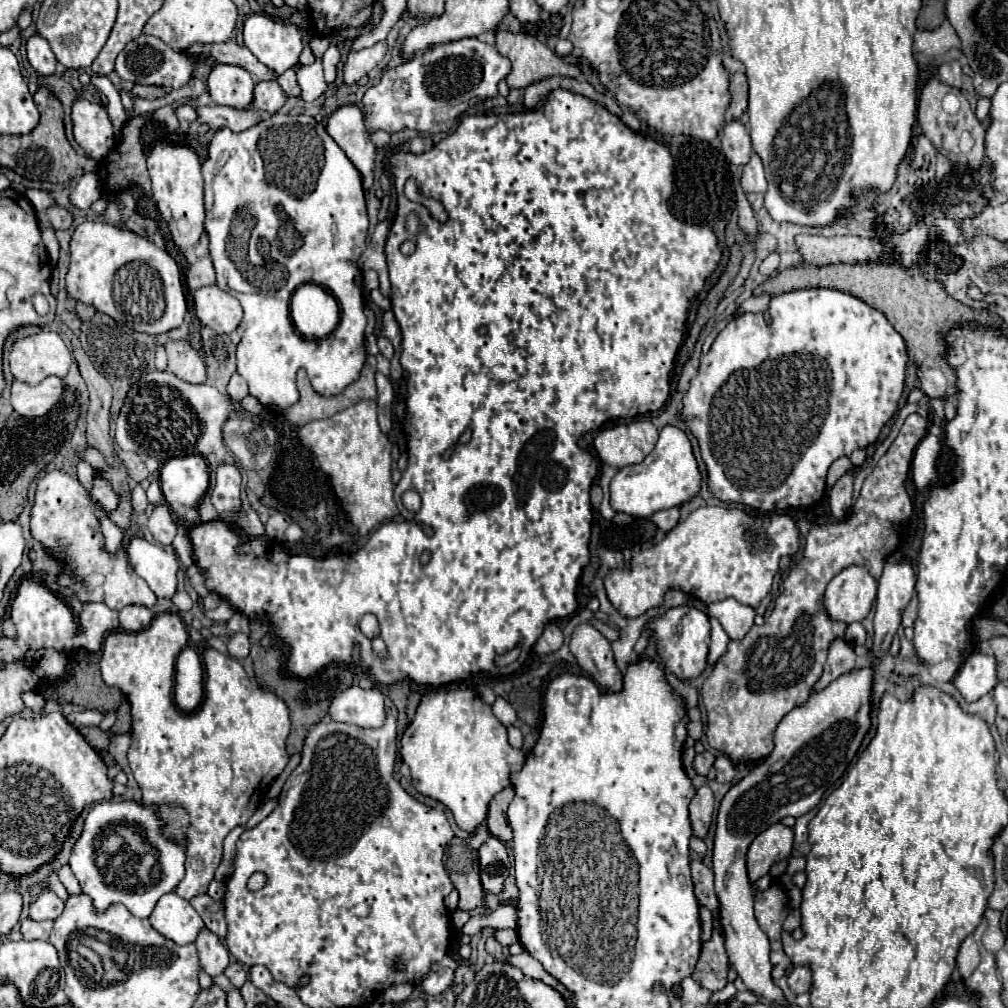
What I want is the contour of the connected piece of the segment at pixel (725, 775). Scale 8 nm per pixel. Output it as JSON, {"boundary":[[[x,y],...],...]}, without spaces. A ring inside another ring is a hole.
{"boundary":[[[719,756],[715,760],[715,770],[717,770],[717,782],[731,782],[731,768],[733,762],[727,758],[727,756]]]}

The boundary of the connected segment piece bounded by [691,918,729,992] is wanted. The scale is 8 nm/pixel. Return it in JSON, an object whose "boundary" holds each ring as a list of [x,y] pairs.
{"boundary":[[[713,918],[713,936],[711,936],[711,940],[703,942],[699,962],[697,962],[697,966],[695,966],[693,974],[691,974],[691,978],[697,984],[701,984],[703,988],[707,988],[711,992],[721,990],[727,984],[729,962],[727,962],[723,942],[725,940],[723,940],[723,936],[719,932],[719,924]]]}

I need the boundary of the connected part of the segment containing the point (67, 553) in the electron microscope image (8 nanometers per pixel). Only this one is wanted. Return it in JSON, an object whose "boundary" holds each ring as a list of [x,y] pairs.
{"boundary":[[[51,470],[37,478],[37,490],[31,508],[31,536],[51,558],[59,560],[63,566],[55,580],[57,588],[51,588],[61,600],[77,598],[83,604],[103,602],[111,610],[121,610],[129,604],[141,604],[147,608],[155,606],[157,598],[133,572],[123,546],[119,546],[115,554],[105,550],[105,538],[95,508],[101,508],[109,516],[117,510],[119,502],[119,494],[99,472],[93,474],[93,484],[89,490],[63,470]]]}

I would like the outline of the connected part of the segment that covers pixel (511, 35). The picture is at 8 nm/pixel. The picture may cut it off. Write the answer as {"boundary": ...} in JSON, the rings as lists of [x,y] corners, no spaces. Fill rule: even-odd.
{"boundary":[[[503,30],[503,32],[497,32],[495,34],[495,48],[507,56],[511,60],[511,72],[509,76],[505,78],[509,88],[525,88],[545,76],[571,76],[571,78],[577,78],[581,76],[581,70],[571,64],[571,62],[565,62],[561,56],[557,56],[545,42],[539,42],[535,36],[529,36],[524,32],[509,32],[509,30]]]}

